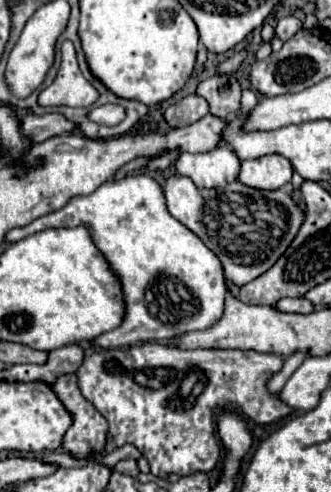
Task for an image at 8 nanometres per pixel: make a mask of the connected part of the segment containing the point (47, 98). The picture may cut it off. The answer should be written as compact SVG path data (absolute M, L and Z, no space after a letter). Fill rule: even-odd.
M69 40L63 42L61 54L63 54L63 60L61 60L59 74L51 86L41 90L39 106L91 106L99 94L83 78L77 66L75 48Z

